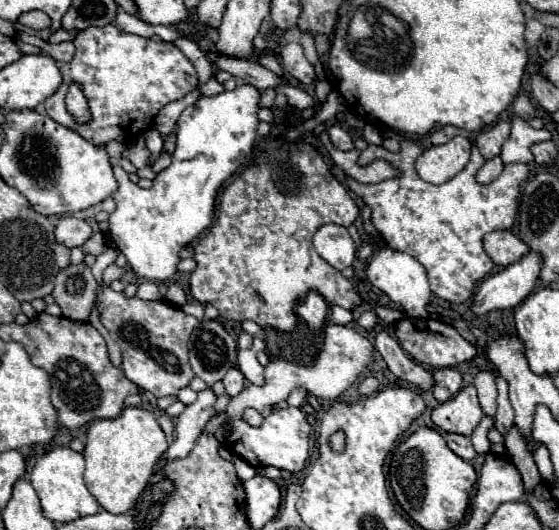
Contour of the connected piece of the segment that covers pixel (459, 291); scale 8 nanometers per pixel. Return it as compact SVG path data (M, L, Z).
M402 141L402 149L398 153L390 153L378 145L368 145L360 153L360 165L384 157L386 161L394 161L402 175L376 185L362 185L360 193L364 203L372 209L372 223L386 245L412 255L424 265L432 293L452 303L466 303L470 301L478 281L494 269L494 261L484 251L482 239L490 231L512 227L518 211L520 183L528 177L528 167L524 163L504 165L498 179L482 185L476 181L476 173L484 165L484 157L474 147L468 165L454 179L442 185L430 185L422 181L414 169L418 155L420 147L414 141Z

